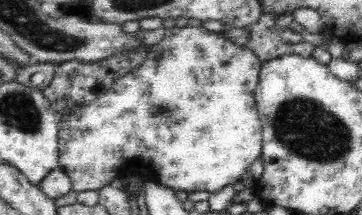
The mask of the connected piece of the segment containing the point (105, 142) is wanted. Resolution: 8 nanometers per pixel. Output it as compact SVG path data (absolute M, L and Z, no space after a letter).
M173 27L172 29L166 29L163 40L159 44L155 44L148 48L147 58L143 61L143 64L140 64L135 70L128 72L123 78L116 80L109 89L109 92L102 94L99 98L92 100L88 103L81 103L80 105L74 105L72 109L69 107L62 108L60 111L56 111L57 115L57 126L58 126L58 165L65 171L65 174L68 176L68 179L71 181L72 189L75 192L83 192L83 190L99 190L105 185L115 184L118 178L121 175L141 175L143 178L148 181L156 180L161 185L171 188L174 192L177 190L184 190L187 193L190 192L209 192L209 194L215 194L227 186L239 184L243 174L249 170L249 167L253 162L257 162L262 153L262 126L261 126L261 117L259 116L259 107L257 107L256 100L254 99L254 90L257 88L259 82L259 67L262 62L257 59L257 57L250 51L247 50L243 45L235 43L235 41L229 39L225 33L214 33L213 31L207 31L201 27Z

